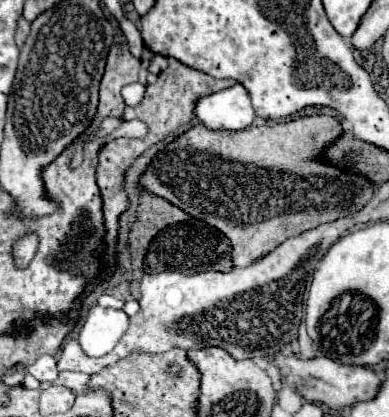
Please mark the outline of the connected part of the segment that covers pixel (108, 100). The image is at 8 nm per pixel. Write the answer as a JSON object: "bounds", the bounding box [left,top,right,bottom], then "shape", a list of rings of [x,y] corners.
{"bounds":[97,44,141,120],"shape":[[[127,44],[111,46],[105,74],[99,86],[99,108],[97,108],[99,120],[103,120],[105,116],[123,118],[125,102],[121,98],[121,88],[131,82],[137,82],[139,66],[141,66],[141,60],[129,54]]]}

